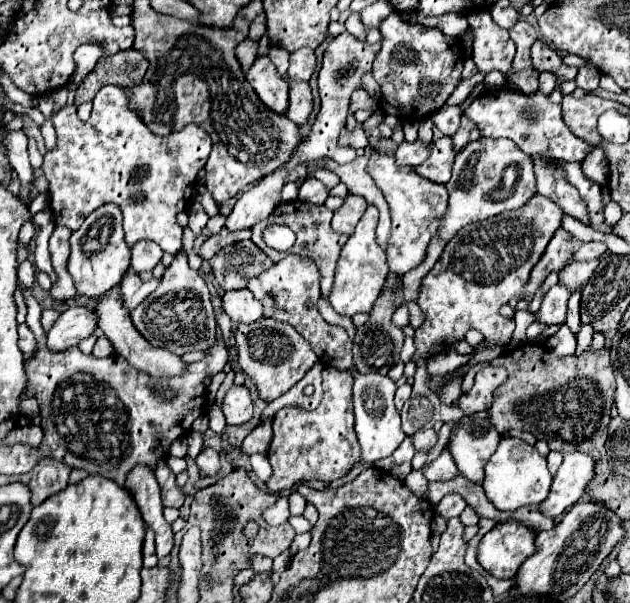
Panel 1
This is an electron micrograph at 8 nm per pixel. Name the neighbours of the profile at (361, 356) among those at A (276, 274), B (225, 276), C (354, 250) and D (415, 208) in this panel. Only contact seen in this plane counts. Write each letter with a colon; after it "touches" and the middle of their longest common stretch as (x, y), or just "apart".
A: touches (352, 353)
B: apart
C: touches (380, 291)
D: touches (394, 272)

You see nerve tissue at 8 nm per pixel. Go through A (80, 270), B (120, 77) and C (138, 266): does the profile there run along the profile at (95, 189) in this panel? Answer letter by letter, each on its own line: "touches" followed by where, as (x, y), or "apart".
A: touches (122, 220)
B: touches (106, 85)
C: touches (151, 241)

